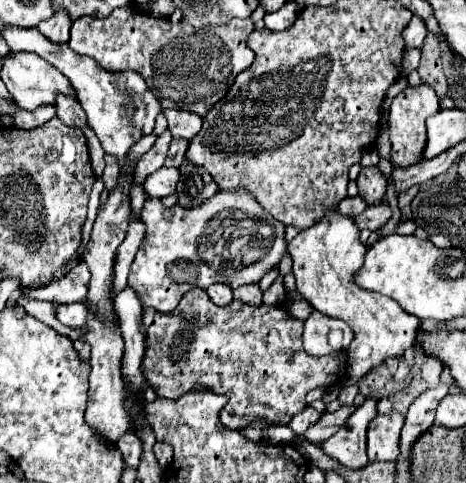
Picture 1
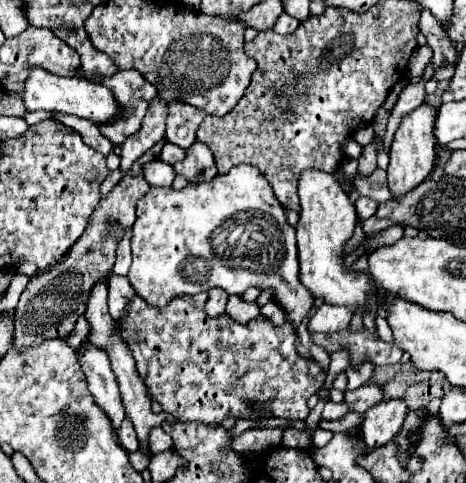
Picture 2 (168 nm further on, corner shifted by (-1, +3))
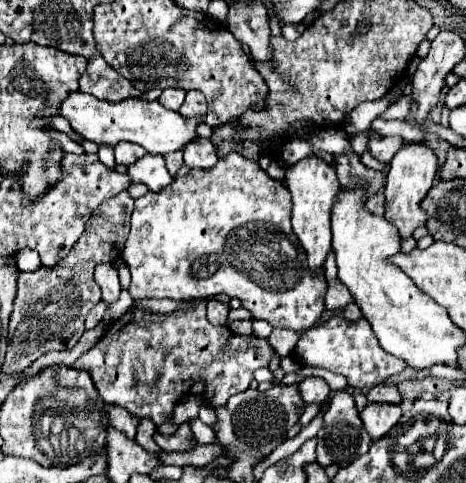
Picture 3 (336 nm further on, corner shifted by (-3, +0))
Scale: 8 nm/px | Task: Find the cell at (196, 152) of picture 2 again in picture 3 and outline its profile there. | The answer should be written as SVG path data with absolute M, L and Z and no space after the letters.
M210 139L190 141L184 147L184 165L188 165L190 169L212 169L216 161L216 149Z

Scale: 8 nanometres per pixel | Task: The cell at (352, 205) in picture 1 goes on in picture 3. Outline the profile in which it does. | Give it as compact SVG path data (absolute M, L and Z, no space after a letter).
M378 193L374 199L370 197L366 201L366 211L370 211L372 215L384 215L384 195Z

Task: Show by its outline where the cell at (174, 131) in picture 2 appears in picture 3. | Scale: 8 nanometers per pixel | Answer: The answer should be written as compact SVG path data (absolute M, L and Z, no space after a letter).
M188 91L186 93L186 101L180 107L180 115L184 119L194 119L196 117L196 119L204 121L204 117L206 117L206 99L202 97L202 93Z

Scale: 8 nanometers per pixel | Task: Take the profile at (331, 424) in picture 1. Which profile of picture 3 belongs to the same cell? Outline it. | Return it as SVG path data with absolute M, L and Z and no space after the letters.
M376 385L366 393L368 403L400 403L400 393L396 387Z

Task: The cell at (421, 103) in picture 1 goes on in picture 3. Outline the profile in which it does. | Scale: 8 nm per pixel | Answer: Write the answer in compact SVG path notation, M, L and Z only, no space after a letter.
M404 143L402 149L394 155L390 161L390 169L386 175L386 221L398 227L402 239L410 237L412 231L420 225L424 225L426 215L420 209L420 201L426 197L428 189L432 187L432 181L438 171L438 157L426 143Z

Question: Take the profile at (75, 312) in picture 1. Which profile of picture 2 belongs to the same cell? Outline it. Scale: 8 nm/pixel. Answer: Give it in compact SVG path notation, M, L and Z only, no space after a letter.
M86 340L84 348L78 352L78 358L80 358L82 370L88 378L88 388L92 390L92 396L96 398L96 404L104 410L104 414L108 414L108 418L112 422L112 430L116 430L116 436L118 436L120 422L124 420L126 414L124 414L124 406L120 402L118 382L112 372L108 354Z

